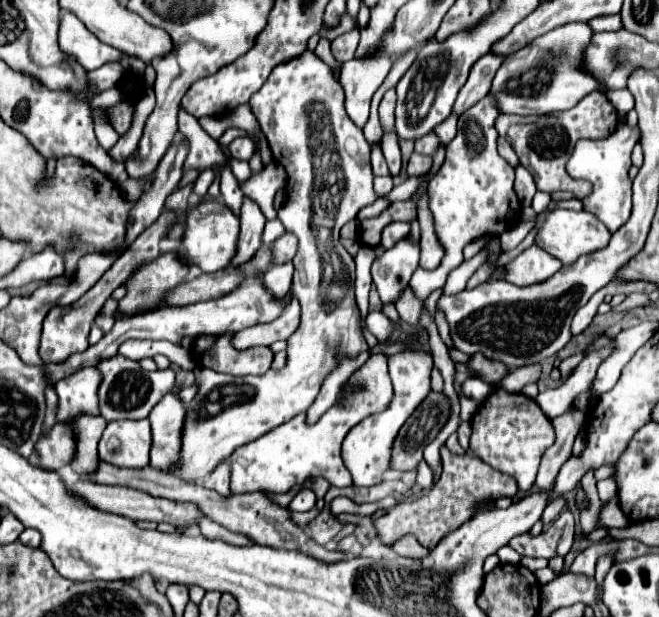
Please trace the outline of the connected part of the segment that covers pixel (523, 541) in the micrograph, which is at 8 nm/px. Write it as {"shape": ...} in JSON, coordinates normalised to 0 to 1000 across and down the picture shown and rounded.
{"shape":[[[856,825],[847,835],[847,841],[841,841],[835,854],[825,857],[816,870],[807,870],[804,864],[786,867],[774,877],[774,887],[789,900],[801,903],[825,903],[825,906],[838,906],[844,900],[856,903],[868,887],[871,861],[874,861],[871,835],[865,825]]]}

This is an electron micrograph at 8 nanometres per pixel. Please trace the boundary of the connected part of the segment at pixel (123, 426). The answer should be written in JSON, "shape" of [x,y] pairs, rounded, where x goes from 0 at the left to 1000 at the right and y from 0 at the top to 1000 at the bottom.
{"shape":[[[170,682],[164,686],[149,734],[158,750],[191,757],[191,760],[215,760],[228,750],[228,686],[219,682]]]}

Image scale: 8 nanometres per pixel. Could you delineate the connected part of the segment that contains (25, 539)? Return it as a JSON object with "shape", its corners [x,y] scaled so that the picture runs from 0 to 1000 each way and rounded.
{"shape":[[[36,857],[36,864],[30,867],[30,877],[42,887],[61,887],[64,880],[64,867],[55,857]]]}

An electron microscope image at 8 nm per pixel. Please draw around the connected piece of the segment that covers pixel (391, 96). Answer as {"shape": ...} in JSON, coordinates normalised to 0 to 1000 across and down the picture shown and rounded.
{"shape":[[[589,144],[577,164],[577,199],[583,212],[598,209],[598,173],[601,173],[601,147]]]}

